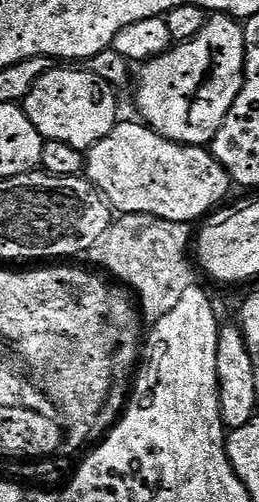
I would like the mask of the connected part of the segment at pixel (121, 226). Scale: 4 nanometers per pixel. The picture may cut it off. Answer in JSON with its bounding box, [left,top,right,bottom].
[86,215,194,324]

